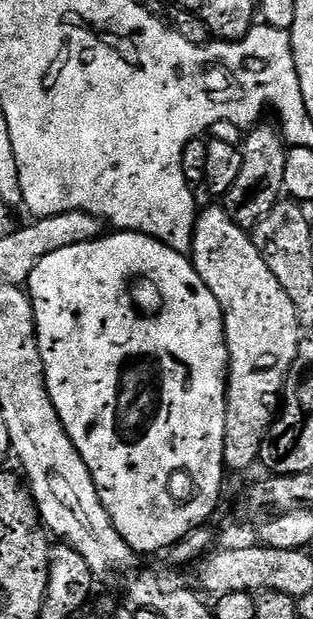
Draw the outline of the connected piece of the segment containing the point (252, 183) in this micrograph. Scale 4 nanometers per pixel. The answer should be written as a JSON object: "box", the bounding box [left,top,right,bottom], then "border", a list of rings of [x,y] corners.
{"box":[222,123,289,227],"border":[[[261,123],[249,130],[242,141],[242,171],[230,191],[222,198],[223,208],[231,217],[245,227],[254,227],[279,203],[284,193],[286,179],[286,155],[289,146],[286,144],[283,132],[271,129],[267,123]]]}

